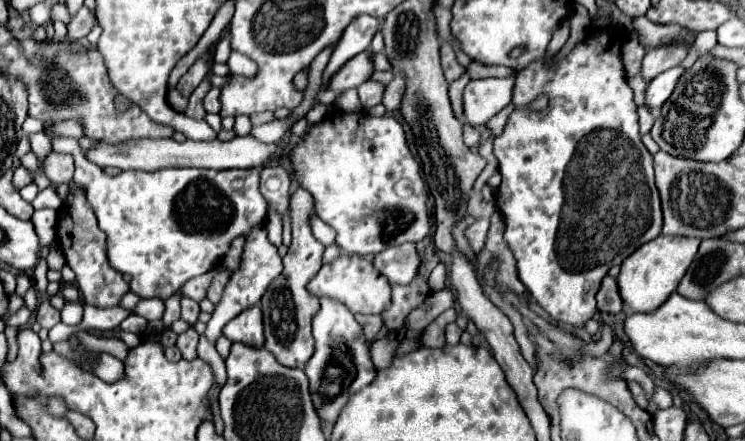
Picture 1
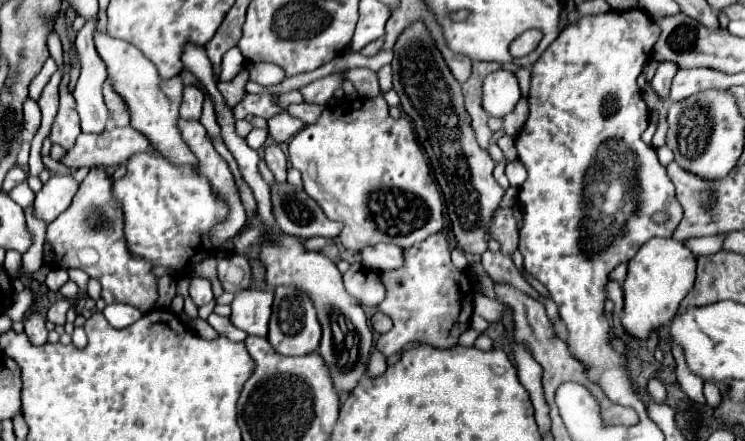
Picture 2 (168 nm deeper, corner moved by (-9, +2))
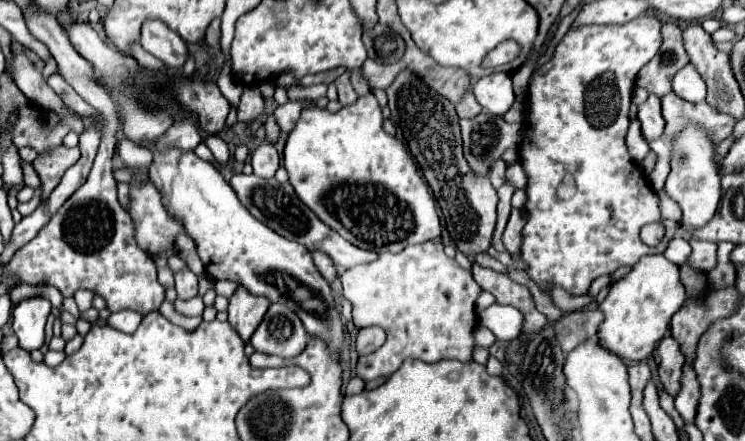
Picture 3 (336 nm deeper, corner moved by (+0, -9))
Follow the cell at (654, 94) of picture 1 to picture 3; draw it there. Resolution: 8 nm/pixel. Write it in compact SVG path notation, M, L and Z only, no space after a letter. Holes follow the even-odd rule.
M691 63L675 73L675 77L673 77L673 91L681 99L691 101L691 103L705 101L705 83L703 83L701 75L697 73L697 69Z

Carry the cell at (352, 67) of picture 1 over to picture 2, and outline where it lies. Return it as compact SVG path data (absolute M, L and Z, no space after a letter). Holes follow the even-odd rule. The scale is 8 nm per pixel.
M336 72L336 74L330 74L326 78L320 78L320 80L312 82L312 84L308 84L308 86L300 88L300 92L302 92L302 96L304 96L306 102L326 104L332 98L332 94L342 88L344 80L346 80L344 72Z

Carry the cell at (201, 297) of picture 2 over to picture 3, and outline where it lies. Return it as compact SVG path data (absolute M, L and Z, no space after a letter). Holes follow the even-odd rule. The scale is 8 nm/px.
M185 267L175 273L175 289L179 299L191 299L197 295L197 275Z

